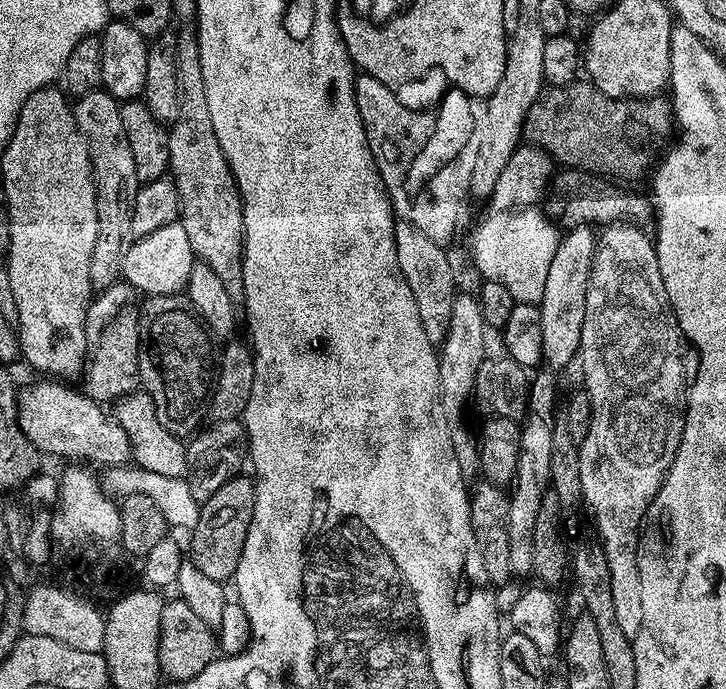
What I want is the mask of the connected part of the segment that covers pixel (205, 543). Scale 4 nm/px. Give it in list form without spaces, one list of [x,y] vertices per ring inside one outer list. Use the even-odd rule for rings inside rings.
[[[237,474],[226,486],[214,490],[210,498],[203,501],[198,514],[198,522],[190,530],[192,536],[192,556],[190,563],[198,566],[202,574],[221,582],[228,582],[235,577],[238,562],[242,558],[242,546],[254,518],[256,485],[251,475]]]

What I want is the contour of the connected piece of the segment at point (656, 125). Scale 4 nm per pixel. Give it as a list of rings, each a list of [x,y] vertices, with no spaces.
[[[580,83],[541,90],[524,115],[523,139],[568,170],[583,170],[604,178],[621,176],[624,180],[636,180],[644,171],[647,173],[673,135],[671,103],[660,94],[647,98],[609,98],[591,83]]]

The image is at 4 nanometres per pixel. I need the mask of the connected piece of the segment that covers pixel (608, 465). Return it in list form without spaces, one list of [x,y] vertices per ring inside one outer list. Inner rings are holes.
[[[632,222],[607,225],[599,233],[596,241],[596,253],[592,259],[590,278],[586,286],[586,318],[582,318],[582,338],[578,353],[578,365],[584,371],[583,391],[588,393],[588,400],[592,403],[592,421],[588,424],[588,433],[579,441],[580,445],[580,477],[582,478],[583,503],[592,511],[592,520],[596,523],[598,543],[606,558],[606,566],[610,566],[610,595],[614,598],[614,614],[618,617],[618,623],[622,634],[629,638],[635,638],[638,630],[642,630],[642,582],[638,578],[638,542],[640,541],[640,529],[644,523],[644,515],[653,498],[664,481],[664,475],[668,472],[670,462],[674,460],[674,454],[678,450],[678,442],[682,438],[684,429],[684,410],[688,406],[688,389],[690,381],[696,377],[696,367],[700,365],[700,357],[690,341],[684,337],[684,332],[678,326],[678,318],[668,301],[666,286],[662,286],[662,274],[658,270],[658,258],[656,246],[651,235],[643,232],[643,227]]]

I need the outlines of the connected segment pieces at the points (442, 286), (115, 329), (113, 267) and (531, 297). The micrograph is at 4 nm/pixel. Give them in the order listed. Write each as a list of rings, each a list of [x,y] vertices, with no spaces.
[[[403,222],[393,227],[392,234],[398,266],[402,270],[402,278],[406,278],[406,286],[410,286],[410,294],[414,294],[418,318],[422,318],[422,330],[426,330],[426,338],[438,346],[446,338],[446,330],[450,326],[450,306],[454,306],[454,298],[458,294],[452,264],[444,253],[447,251],[438,242],[430,242],[422,230]]]
[[[135,311],[120,312],[106,325],[91,349],[90,359],[82,372],[83,380],[84,393],[101,406],[119,402],[137,391],[140,384],[140,318]]]
[[[103,90],[79,97],[72,104],[72,116],[76,120],[76,128],[88,143],[92,176],[96,180],[98,238],[94,241],[94,252],[90,254],[90,278],[93,289],[96,290],[108,288],[121,279],[126,250],[134,243],[130,218],[138,181],[134,158],[131,157],[130,146],[126,142],[126,130],[122,130],[120,105],[121,101]]]
[[[536,206],[491,215],[477,226],[472,236],[473,266],[484,280],[502,282],[518,304],[539,305],[554,250],[560,245],[557,225]]]

